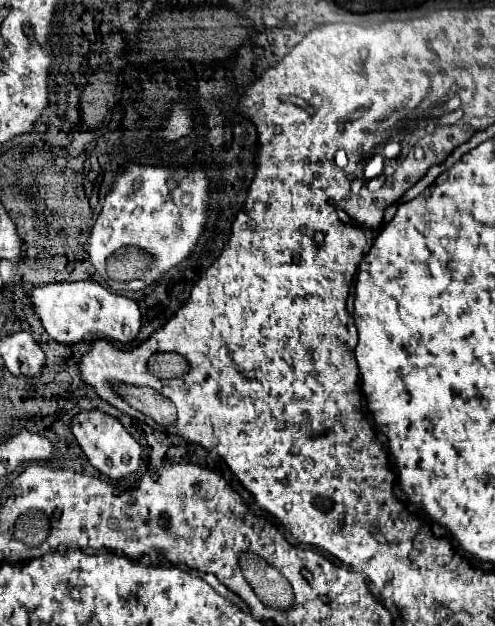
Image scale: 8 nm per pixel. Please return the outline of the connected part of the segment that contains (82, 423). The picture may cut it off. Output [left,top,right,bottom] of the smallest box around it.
[71,411,141,479]

